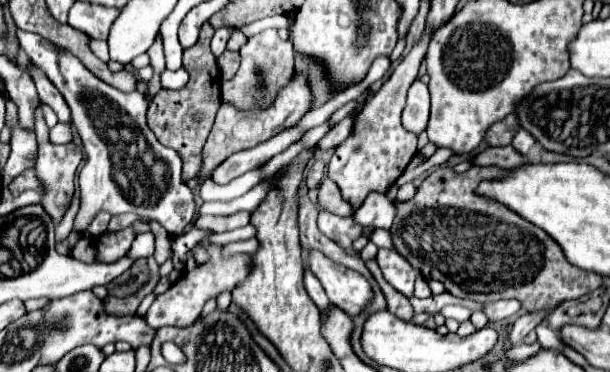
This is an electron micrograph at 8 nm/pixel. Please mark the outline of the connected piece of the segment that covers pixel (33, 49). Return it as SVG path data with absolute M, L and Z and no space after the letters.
M17 29L21 49L29 61L41 69L47 79L65 97L73 125L77 127L87 159L79 173L79 213L73 231L83 235L99 211L107 213L135 213L141 223L161 223L171 237L185 233L195 217L193 191L181 179L181 161L173 157L173 149L161 145L147 125L147 99L143 93L123 93L105 81L97 79L71 51L53 47L41 35Z

